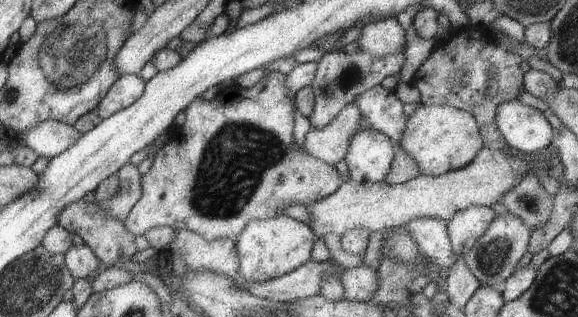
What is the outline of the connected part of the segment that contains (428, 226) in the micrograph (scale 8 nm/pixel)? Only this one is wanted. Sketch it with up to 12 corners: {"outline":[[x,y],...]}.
{"outline":[[420,217],[406,221],[418,250],[437,267],[451,255],[446,221]]}

